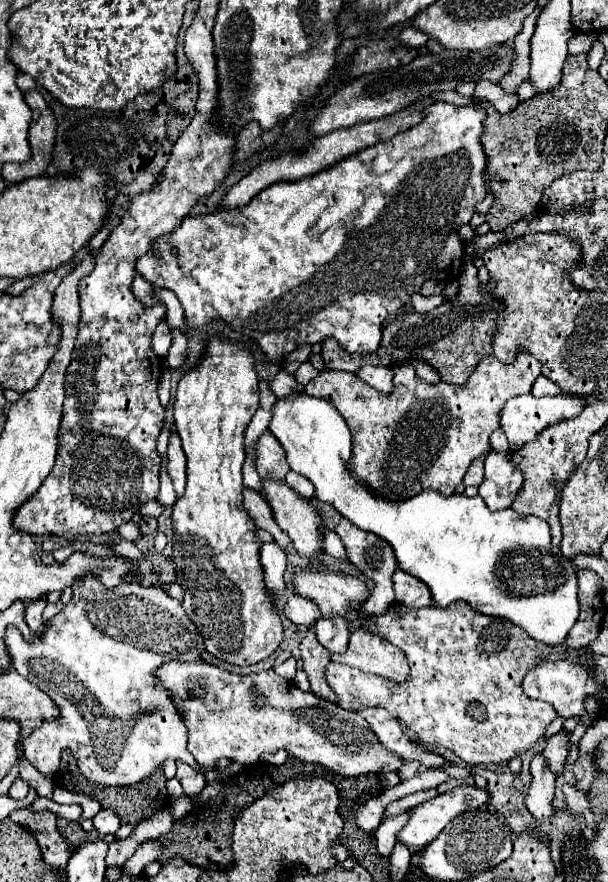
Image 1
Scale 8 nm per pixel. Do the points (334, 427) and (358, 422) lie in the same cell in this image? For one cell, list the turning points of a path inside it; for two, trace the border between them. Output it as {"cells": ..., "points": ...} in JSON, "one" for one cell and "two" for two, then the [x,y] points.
{"cells":"two","points":[[303,390],[309,396],[328,400],[345,419],[352,436],[352,452],[347,468],[350,469],[352,475],[355,475],[355,478],[358,478]]}

